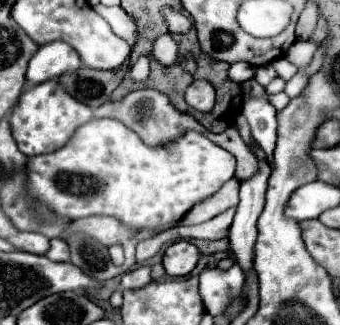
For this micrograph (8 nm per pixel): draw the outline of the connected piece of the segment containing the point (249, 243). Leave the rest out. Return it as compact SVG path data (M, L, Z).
M259 159L257 173L249 179L241 181L239 191L239 205L237 215L233 219L233 225L229 229L229 241L231 249L235 253L237 265L241 265L243 271L247 271L253 265L253 245L257 239L257 219L265 205L265 191L269 181L269 165L267 161Z

